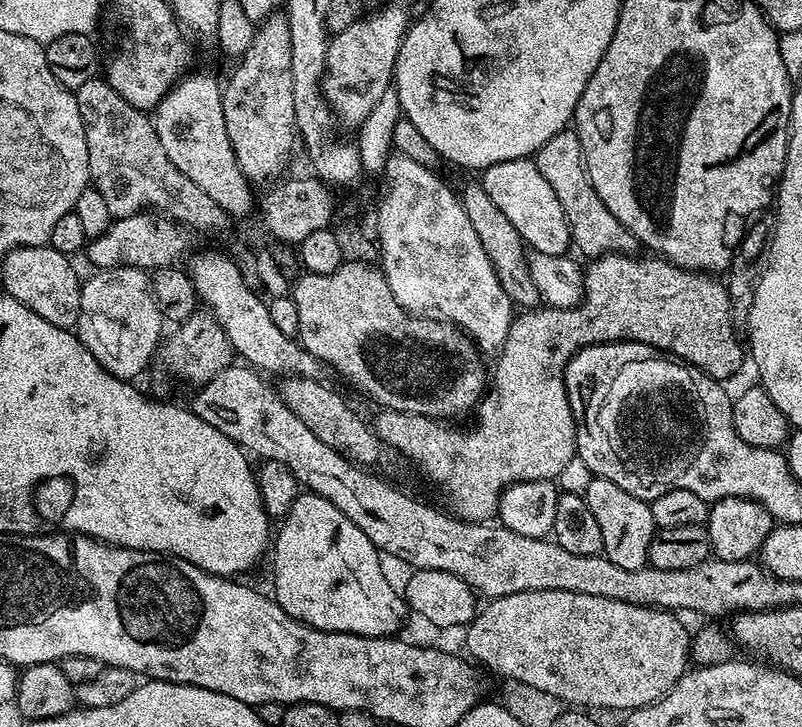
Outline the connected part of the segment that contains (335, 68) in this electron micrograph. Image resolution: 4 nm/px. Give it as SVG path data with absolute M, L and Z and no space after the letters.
M388 4L373 16L365 15L335 33L328 42L328 67L322 81L324 99L332 107L332 115L341 125L351 130L359 129L374 110L378 98L393 87L396 59L400 42L408 31L410 15L400 4Z

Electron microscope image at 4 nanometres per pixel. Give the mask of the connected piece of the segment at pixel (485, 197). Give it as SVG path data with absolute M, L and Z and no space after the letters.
M483 183L468 184L464 189L459 189L458 195L462 210L466 210L466 218L470 218L470 226L474 226L474 234L478 234L482 242L482 250L486 250L502 282L502 288L506 290L513 305L524 310L537 307L541 303L541 298L538 286L534 286L534 278L530 278L529 253L526 251L525 242L518 234L518 230L514 230L514 226L510 226L509 220L506 219L506 214L502 214L502 210L498 210L498 206L490 202L490 194L486 194Z

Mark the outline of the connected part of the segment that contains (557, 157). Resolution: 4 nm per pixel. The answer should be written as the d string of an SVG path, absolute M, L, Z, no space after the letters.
M566 127L554 134L550 142L546 142L534 153L534 159L542 178L550 182L558 202L562 202L575 251L580 251L587 258L605 256L611 252L636 254L641 251L640 241L634 238L634 234L630 234L630 230L626 230L626 226L622 226L622 222L618 222L618 218L614 218L614 214L610 214L610 210L606 210L606 202L598 198L598 190L594 190L584 165L582 142L576 131Z

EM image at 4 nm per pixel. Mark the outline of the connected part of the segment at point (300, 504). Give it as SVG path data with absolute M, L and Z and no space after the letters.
M305 491L296 497L296 501L290 506L290 510L287 516L283 517L281 524L284 525L281 526L280 533L277 536L275 533L274 536L274 547L270 552L270 560L272 556L272 584L276 587L274 599L282 606L282 610L286 610L286 614L323 632L349 632L355 636L387 637L391 637L395 633L392 631L396 628L396 616L409 615L410 609L398 588L388 581L388 576L384 573L383 566L380 565L380 560L382 561L380 549L374 546L374 542L370 542L370 538L366 538L366 534L362 534L362 530L358 530L358 526L354 526L354 522L350 522L350 518L346 518L346 514L342 514L342 510L338 510L338 506L334 506L334 502L330 502L325 496L317 496L314 492Z

